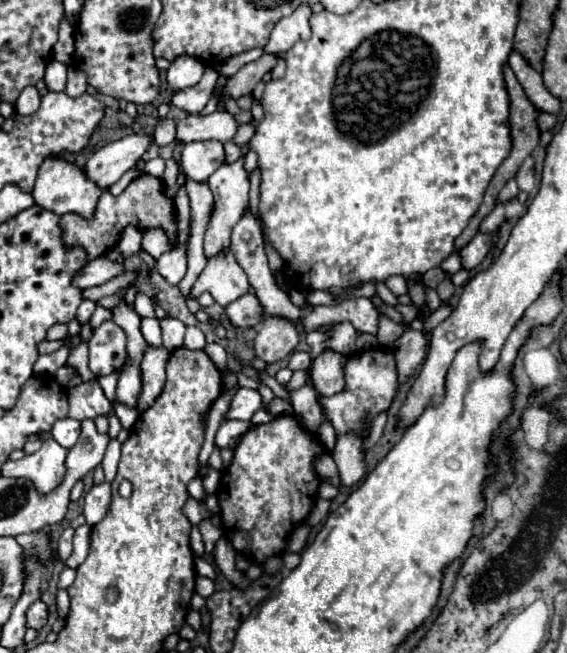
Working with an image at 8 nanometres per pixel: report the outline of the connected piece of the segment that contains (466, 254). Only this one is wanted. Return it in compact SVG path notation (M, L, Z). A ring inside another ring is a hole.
M479 232L479 234L469 242L469 246L461 252L463 268L473 270L477 264L481 264L481 260L483 260L485 254L489 252L489 248L491 248L491 236Z

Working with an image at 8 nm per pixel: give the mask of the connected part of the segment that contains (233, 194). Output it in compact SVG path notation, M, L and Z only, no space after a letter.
M239 158L235 164L223 164L221 168L217 168L211 174L208 185L214 196L214 210L205 232L205 256L213 258L221 250L229 248L231 230L239 222L239 218L245 214L245 206L249 204L249 180L243 168L243 158Z

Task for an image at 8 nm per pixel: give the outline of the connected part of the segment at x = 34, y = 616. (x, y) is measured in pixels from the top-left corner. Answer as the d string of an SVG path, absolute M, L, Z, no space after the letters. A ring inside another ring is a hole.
M41 600L33 602L25 612L25 618L27 618L27 628L33 628L33 630L43 628L43 624L47 622L47 606Z

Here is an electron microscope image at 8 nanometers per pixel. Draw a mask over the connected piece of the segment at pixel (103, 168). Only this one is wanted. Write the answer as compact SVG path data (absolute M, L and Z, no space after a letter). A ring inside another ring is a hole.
M131 134L99 148L83 166L85 176L99 188L113 186L129 168L133 168L153 140L143 134Z

